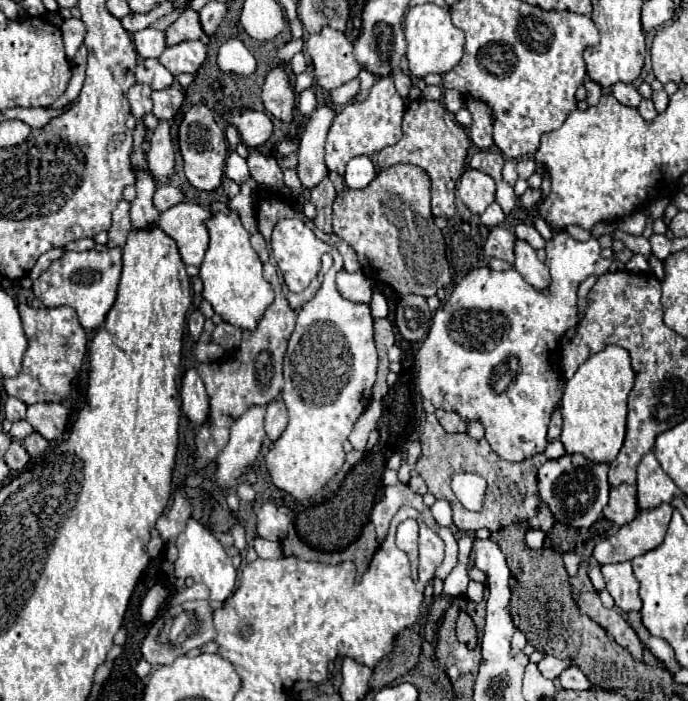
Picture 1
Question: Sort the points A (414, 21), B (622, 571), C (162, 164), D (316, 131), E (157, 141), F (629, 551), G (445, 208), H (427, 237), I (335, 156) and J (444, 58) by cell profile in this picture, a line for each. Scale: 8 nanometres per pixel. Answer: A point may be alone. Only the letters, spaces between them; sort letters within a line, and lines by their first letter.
A J
B
C E
D
F
G
H
I

